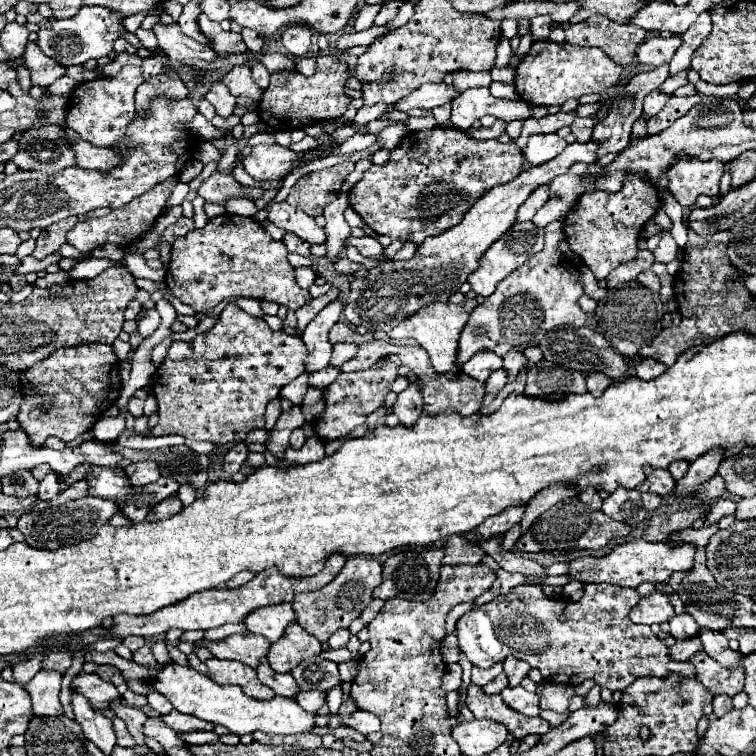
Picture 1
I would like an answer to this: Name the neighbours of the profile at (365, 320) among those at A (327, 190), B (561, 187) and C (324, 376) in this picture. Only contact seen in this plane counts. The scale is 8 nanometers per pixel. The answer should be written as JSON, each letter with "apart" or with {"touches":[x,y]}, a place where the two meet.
{"A":"apart","B":{"touches":[556,177]},"C":"apart"}

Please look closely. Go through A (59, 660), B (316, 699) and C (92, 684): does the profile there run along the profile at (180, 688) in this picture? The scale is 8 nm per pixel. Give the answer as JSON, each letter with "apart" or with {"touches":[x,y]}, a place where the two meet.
{"A":"apart","B":{"touches":[302,707]},"C":"apart"}

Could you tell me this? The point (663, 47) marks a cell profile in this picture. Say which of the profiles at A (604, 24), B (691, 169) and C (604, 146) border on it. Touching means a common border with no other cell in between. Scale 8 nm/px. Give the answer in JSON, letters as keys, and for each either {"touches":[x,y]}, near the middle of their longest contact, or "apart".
{"A":{"touches":[639,46]},"B":"apart","C":{"touches":[656,67]}}

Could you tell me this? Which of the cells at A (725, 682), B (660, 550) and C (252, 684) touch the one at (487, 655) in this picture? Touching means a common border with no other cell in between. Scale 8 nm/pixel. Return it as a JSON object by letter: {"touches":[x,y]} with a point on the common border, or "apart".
{"A":{"touches":[694,665]},"B":{"touches":[611,583]},"C":"apart"}

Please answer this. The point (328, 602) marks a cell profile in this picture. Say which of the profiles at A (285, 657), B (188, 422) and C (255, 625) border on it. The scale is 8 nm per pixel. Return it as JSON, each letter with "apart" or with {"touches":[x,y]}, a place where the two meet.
{"A":{"touches":[309,632]},"B":"apart","C":{"touches":[295,612]}}

